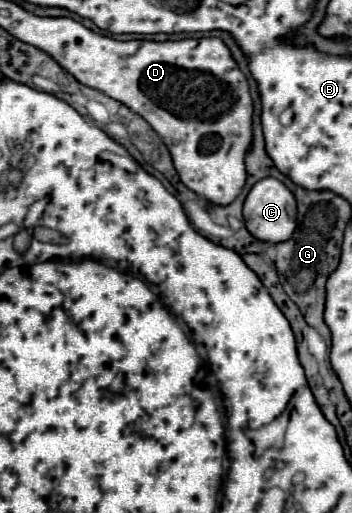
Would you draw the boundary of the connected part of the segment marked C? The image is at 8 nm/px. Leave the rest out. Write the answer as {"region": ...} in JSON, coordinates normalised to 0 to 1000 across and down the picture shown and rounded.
{"region":[[[744,347],[716,363],[693,394],[693,429],[705,452],[744,472],[807,472],[841,444],[841,390],[835,378],[784,347]]]}

